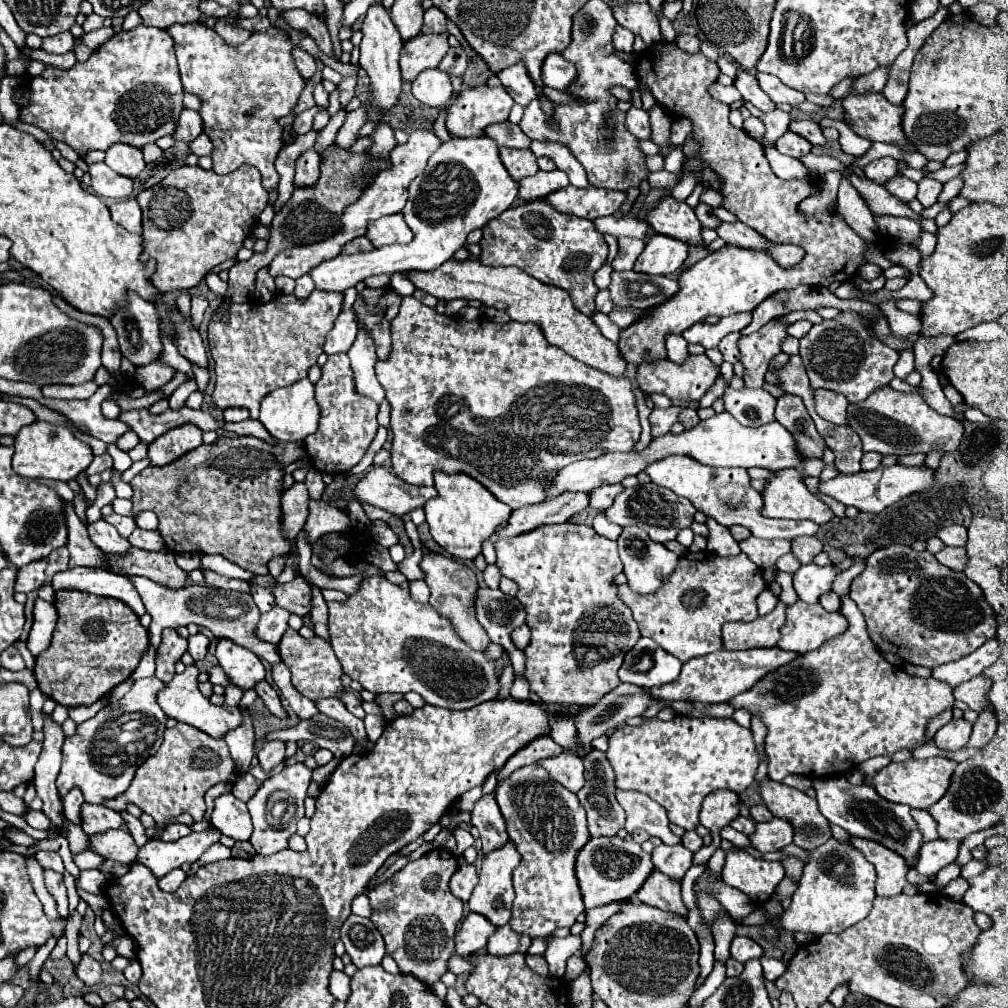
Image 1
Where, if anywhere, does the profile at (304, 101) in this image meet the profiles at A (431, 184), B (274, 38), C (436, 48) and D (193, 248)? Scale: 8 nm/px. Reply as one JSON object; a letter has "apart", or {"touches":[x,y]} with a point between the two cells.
{"A":"apart","B":{"touches":[298,97]},"C":"apart","D":"apart"}

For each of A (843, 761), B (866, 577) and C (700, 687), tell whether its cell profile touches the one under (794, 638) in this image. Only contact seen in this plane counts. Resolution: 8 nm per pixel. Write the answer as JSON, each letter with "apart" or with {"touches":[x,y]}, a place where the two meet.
{"A":{"touches":[833,636]},"B":"apart","C":{"touches":[789,650]}}

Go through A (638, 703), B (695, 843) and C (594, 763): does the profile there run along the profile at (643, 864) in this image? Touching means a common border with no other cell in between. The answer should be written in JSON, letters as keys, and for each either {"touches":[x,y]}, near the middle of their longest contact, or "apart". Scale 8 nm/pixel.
{"A":"apart","B":"apart","C":{"touches":[603,836]}}

